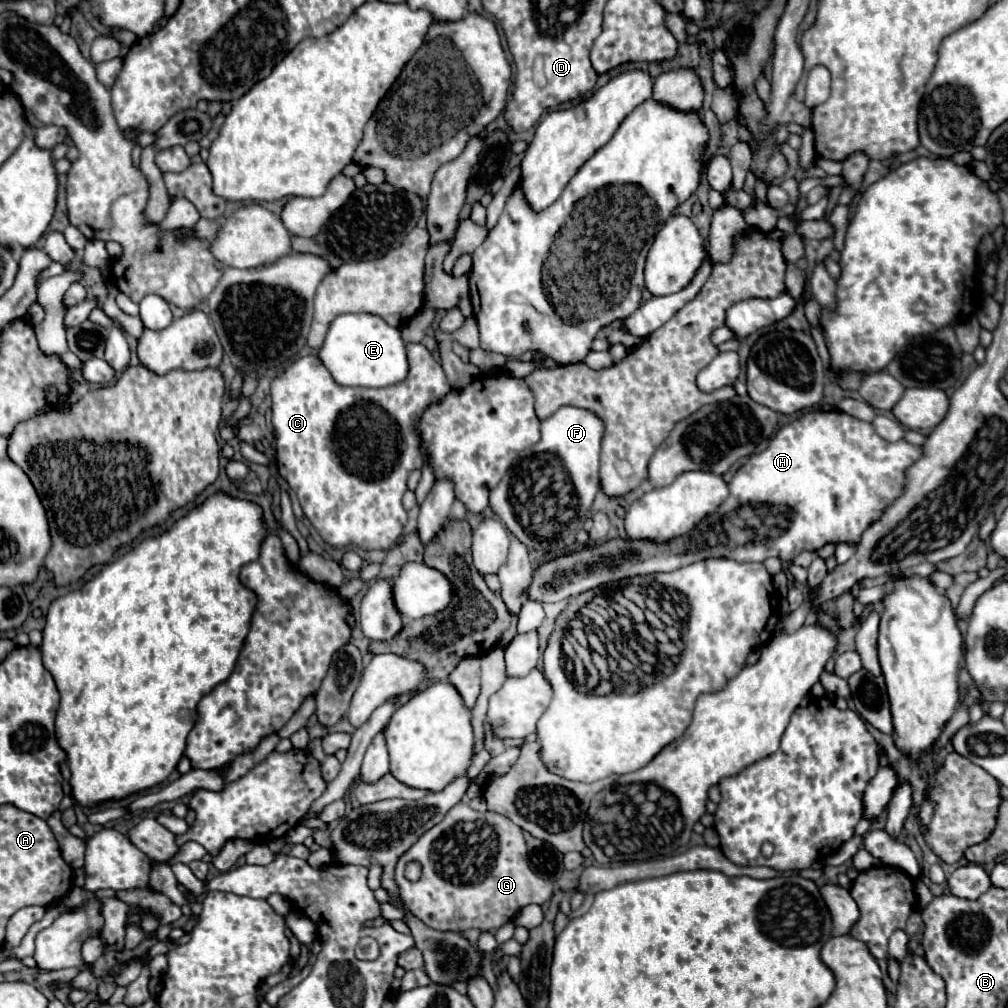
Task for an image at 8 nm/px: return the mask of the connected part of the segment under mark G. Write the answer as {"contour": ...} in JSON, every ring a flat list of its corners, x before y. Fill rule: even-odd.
{"contour":[[460,801,454,805,444,821,428,829,420,841,408,849,396,863,396,885,400,891,400,897,404,901,404,907,420,917,428,927,440,929,440,931,466,931,466,929,482,929,482,931,494,931,500,925,508,923,524,905,538,903,544,905,554,895,554,885,548,879,538,877,528,867,528,855,526,855,526,841,522,835,522,829,508,821,508,817,500,813,478,813,468,807,466,801],[416,859,422,863,422,877,416,883,410,883,402,877,402,869,406,861]]}

